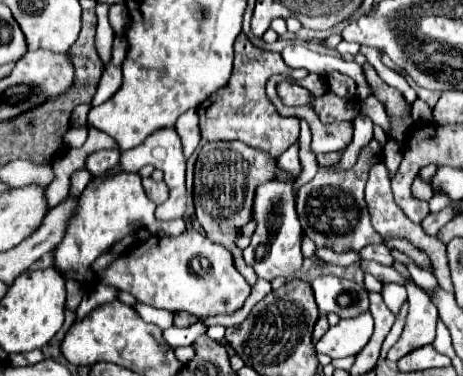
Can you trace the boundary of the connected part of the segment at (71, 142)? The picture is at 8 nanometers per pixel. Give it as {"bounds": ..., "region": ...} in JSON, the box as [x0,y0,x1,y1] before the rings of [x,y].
{"bounds":[61,126,87,148],"region":[[[75,126],[75,128],[69,128],[69,132],[65,132],[65,136],[61,138],[61,146],[67,146],[67,148],[81,146],[85,140],[87,140],[87,128]]]}

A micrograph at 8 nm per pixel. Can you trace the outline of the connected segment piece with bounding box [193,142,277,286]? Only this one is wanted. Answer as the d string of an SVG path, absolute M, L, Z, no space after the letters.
M207 142L195 162L195 182L193 182L193 198L195 198L195 216L203 226L207 238L215 244L225 246L235 260L235 268L239 274L253 286L257 274L249 264L245 264L241 250L235 246L235 230L245 226L251 220L251 206L255 188L277 174L275 160L265 152L251 148L243 142Z

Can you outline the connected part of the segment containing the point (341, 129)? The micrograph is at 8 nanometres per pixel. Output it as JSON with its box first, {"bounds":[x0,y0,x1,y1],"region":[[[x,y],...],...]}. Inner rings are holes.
{"bounds":[266,74,353,154],"region":[[[279,74],[272,75],[266,84],[266,94],[269,100],[275,104],[277,112],[281,116],[297,116],[307,120],[311,126],[311,152],[317,154],[327,154],[327,152],[341,152],[349,146],[349,140],[353,138],[353,122],[337,122],[337,124],[321,124],[319,118],[315,118],[313,110],[309,106],[299,106],[299,108],[287,108],[277,96],[276,86],[284,81],[285,77]]]}

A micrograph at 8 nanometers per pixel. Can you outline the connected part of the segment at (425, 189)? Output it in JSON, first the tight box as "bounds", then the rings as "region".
{"bounds":[413,178,431,200],"region":[[[415,178],[415,182],[413,182],[413,196],[421,198],[421,200],[429,200],[431,198],[431,188],[423,180]]]}

